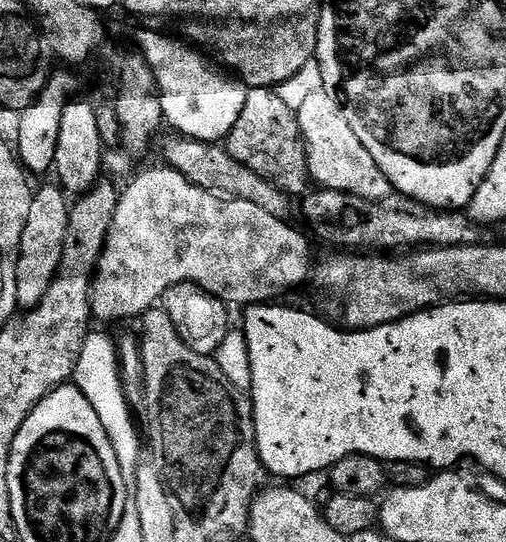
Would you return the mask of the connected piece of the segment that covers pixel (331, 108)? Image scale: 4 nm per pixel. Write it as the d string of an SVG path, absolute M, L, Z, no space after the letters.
M325 91L309 94L297 115L303 131L303 143L307 145L307 165L316 185L338 192L352 192L354 196L366 200L383 200L392 193L392 184L385 178L377 162L373 162L373 154L365 150L361 138L353 134L353 126L349 126L345 110L337 98L333 98L333 94Z

